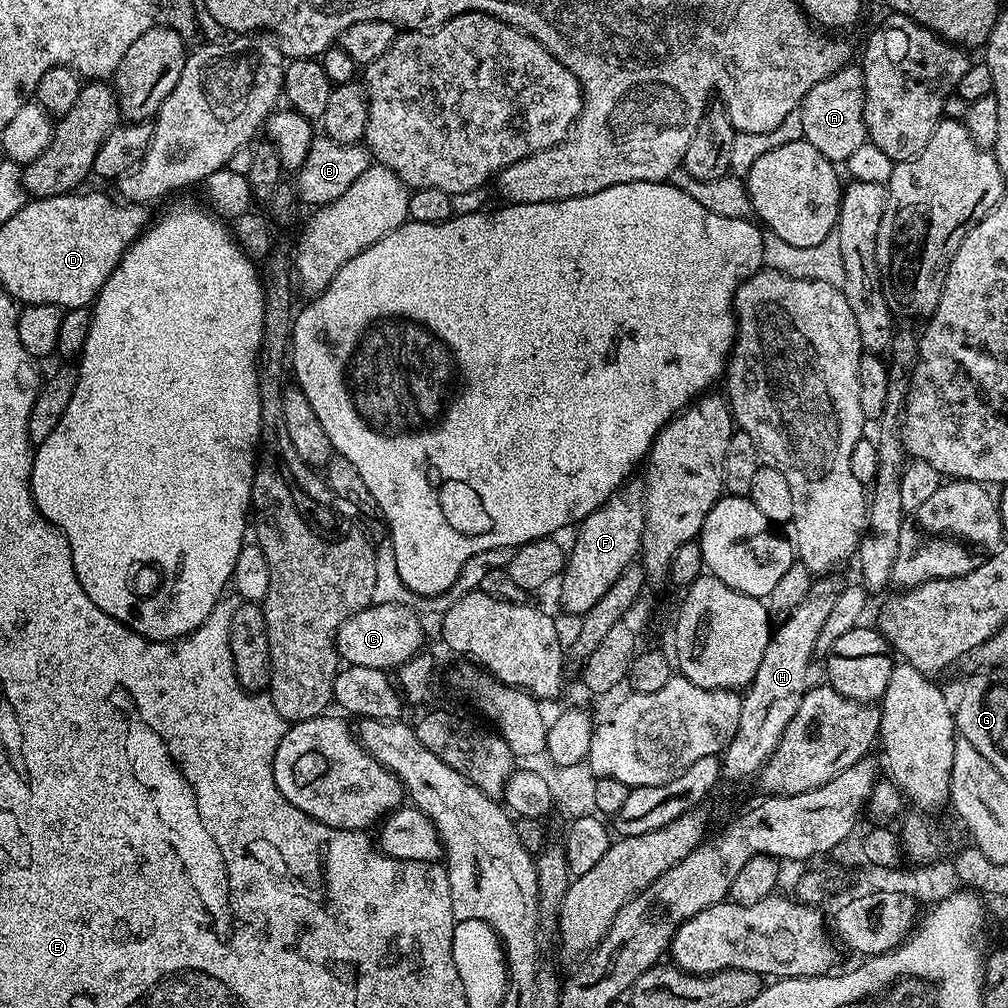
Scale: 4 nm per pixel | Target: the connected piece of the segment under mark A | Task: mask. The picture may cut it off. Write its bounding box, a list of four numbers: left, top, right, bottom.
[798,62,868,162]

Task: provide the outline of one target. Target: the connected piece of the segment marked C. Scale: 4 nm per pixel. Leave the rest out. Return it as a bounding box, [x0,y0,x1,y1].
[336,603,424,670]

